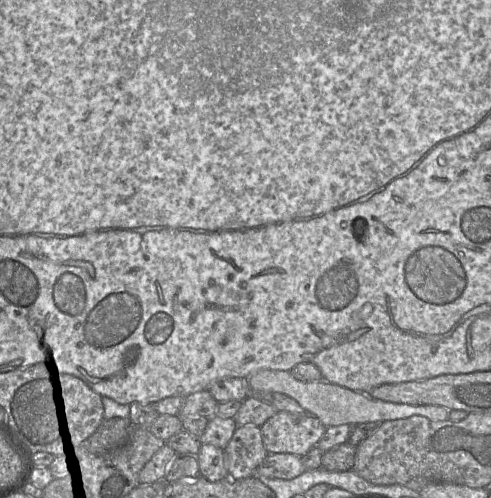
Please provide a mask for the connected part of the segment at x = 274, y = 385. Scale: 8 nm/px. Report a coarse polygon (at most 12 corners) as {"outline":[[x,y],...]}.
{"outline":[[261,369],[253,392],[295,399],[325,427],[423,416],[449,419],[450,409],[375,399],[331,382]]}

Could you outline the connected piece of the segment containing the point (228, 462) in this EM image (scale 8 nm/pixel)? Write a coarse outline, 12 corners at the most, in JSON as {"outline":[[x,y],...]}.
{"outline":[[238,425],[224,448],[232,479],[253,476],[267,457],[261,428]]}

